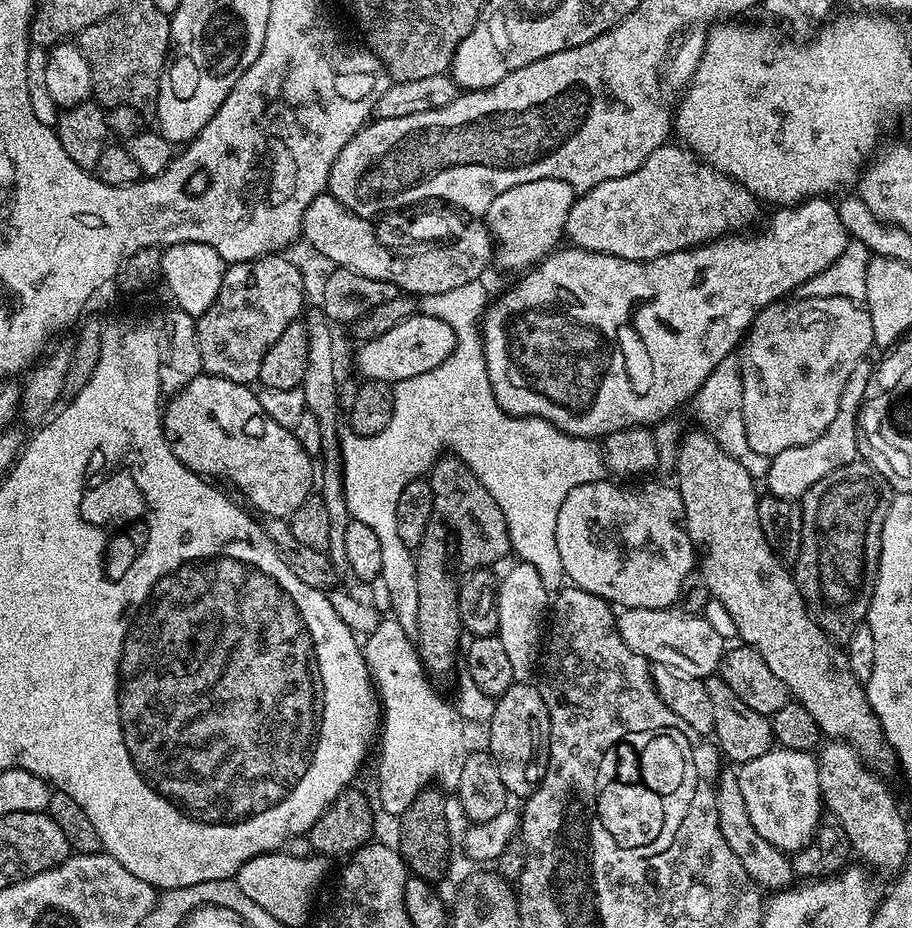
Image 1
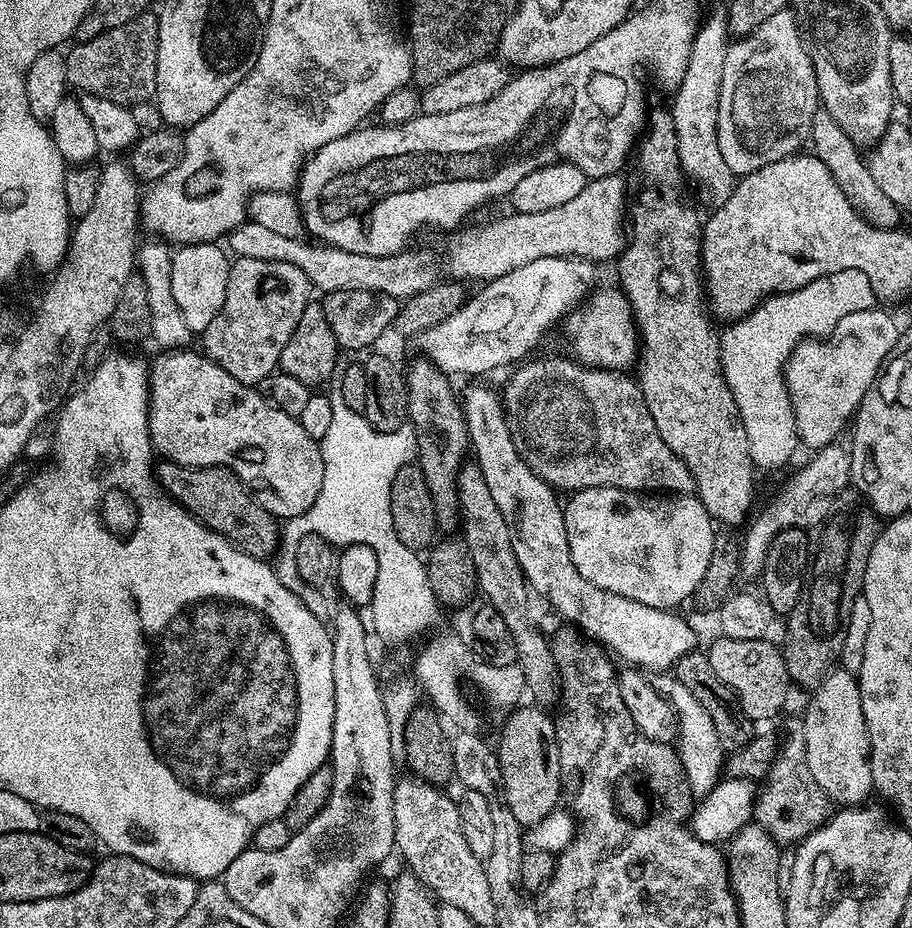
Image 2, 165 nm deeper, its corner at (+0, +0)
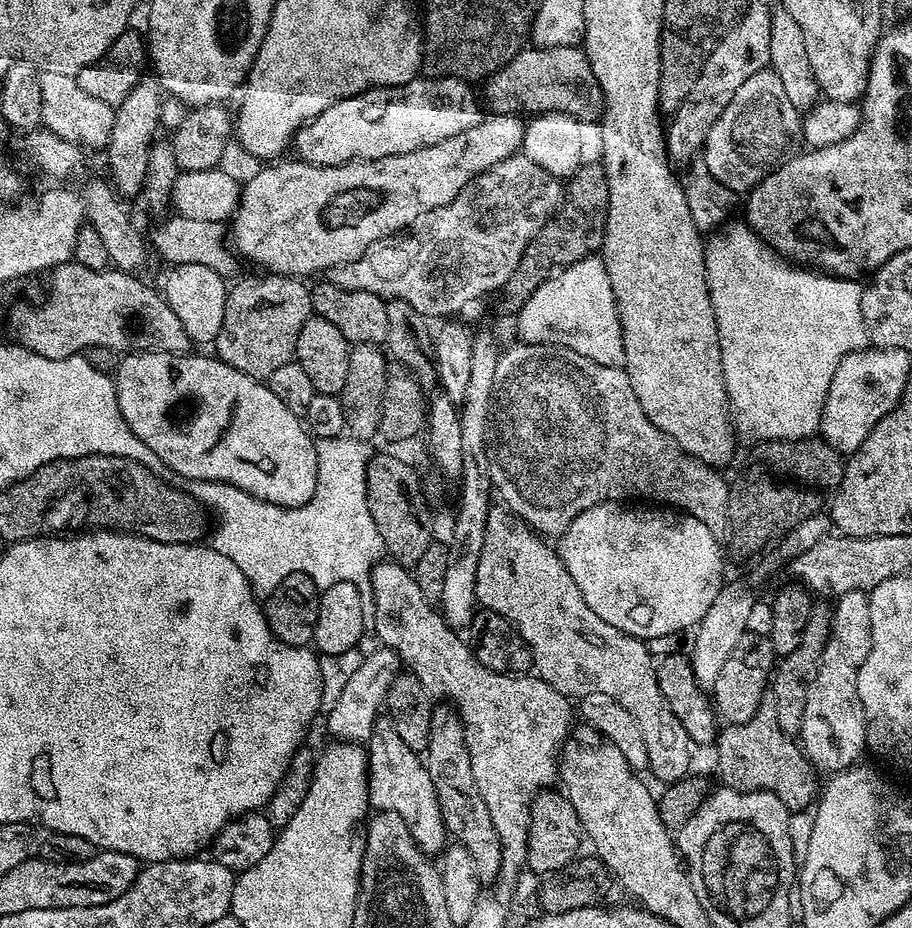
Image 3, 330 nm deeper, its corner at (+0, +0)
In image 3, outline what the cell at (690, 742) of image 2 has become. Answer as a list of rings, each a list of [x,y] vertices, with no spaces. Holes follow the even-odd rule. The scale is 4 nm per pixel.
[[[507,507],[491,508],[478,558],[477,605],[481,609],[502,614],[502,618],[516,627],[532,651],[535,675],[550,682],[554,690],[569,698],[579,698],[586,694],[608,694],[626,706],[642,734],[650,772],[664,780],[665,785],[684,779],[691,769],[688,767],[692,764],[694,745],[688,739],[686,730],[682,730],[682,722],[678,722],[674,710],[670,710],[666,698],[662,698],[662,690],[658,690],[656,664],[654,657],[648,653],[647,643],[637,636],[618,630],[618,626],[610,626],[610,622],[602,622],[602,618],[598,618],[598,614],[586,606],[586,598],[582,598],[582,590],[578,590],[574,578],[570,578],[570,570],[566,570],[561,562],[559,551],[547,543],[551,544],[543,535],[537,534],[523,520],[509,512]]]

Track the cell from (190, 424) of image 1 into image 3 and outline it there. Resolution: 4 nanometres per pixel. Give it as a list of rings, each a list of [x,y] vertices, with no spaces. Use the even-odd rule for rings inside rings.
[[[134,352],[123,357],[124,360],[115,365],[114,379],[116,381],[116,397],[118,398],[118,410],[130,430],[158,454],[161,465],[172,472],[177,472],[180,476],[185,476],[188,482],[194,480],[221,480],[230,486],[238,486],[246,490],[254,498],[265,500],[271,504],[277,504],[283,508],[297,508],[310,498],[316,489],[318,482],[318,454],[316,453],[316,440],[311,432],[308,431],[303,419],[296,416],[290,410],[286,410],[286,405],[268,389],[267,383],[250,378],[234,366],[226,366],[215,355],[209,356],[192,356],[193,354],[181,354],[178,352]]]

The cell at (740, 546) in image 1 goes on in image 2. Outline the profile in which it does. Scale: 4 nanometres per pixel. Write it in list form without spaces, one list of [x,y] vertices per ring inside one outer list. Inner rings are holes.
[[[667,107],[656,108],[647,113],[646,127],[639,137],[638,143],[634,148],[634,164],[640,171],[640,176],[644,179],[644,189],[640,193],[635,193],[634,199],[630,204],[630,235],[627,237],[624,245],[624,251],[618,257],[620,264],[619,287],[622,289],[628,304],[632,308],[632,321],[636,324],[638,333],[638,363],[634,368],[634,379],[640,386],[640,393],[646,402],[646,410],[650,410],[650,418],[654,418],[654,426],[658,426],[658,434],[662,434],[662,442],[682,458],[682,462],[690,470],[690,474],[696,483],[695,495],[700,497],[702,506],[712,515],[713,521],[724,524],[740,524],[744,519],[749,519],[748,511],[752,508],[752,472],[754,465],[752,455],[748,449],[748,435],[744,429],[744,423],[740,417],[738,406],[734,402],[734,394],[730,394],[730,386],[726,386],[726,378],[722,370],[720,361],[720,332],[710,315],[710,309],[706,303],[706,293],[704,291],[704,278],[700,267],[700,234],[702,231],[701,217],[696,217],[696,212],[690,205],[684,201],[684,196],[680,193],[680,178],[682,171],[678,154],[678,138],[674,130],[674,122]]]

